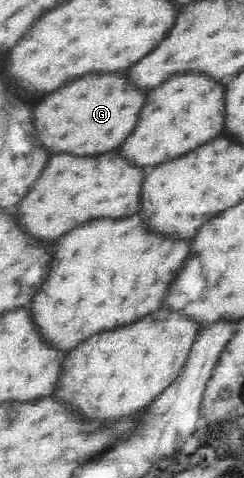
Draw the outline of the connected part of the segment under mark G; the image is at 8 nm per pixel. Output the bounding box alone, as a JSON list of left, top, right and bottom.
[37,74,145,157]

